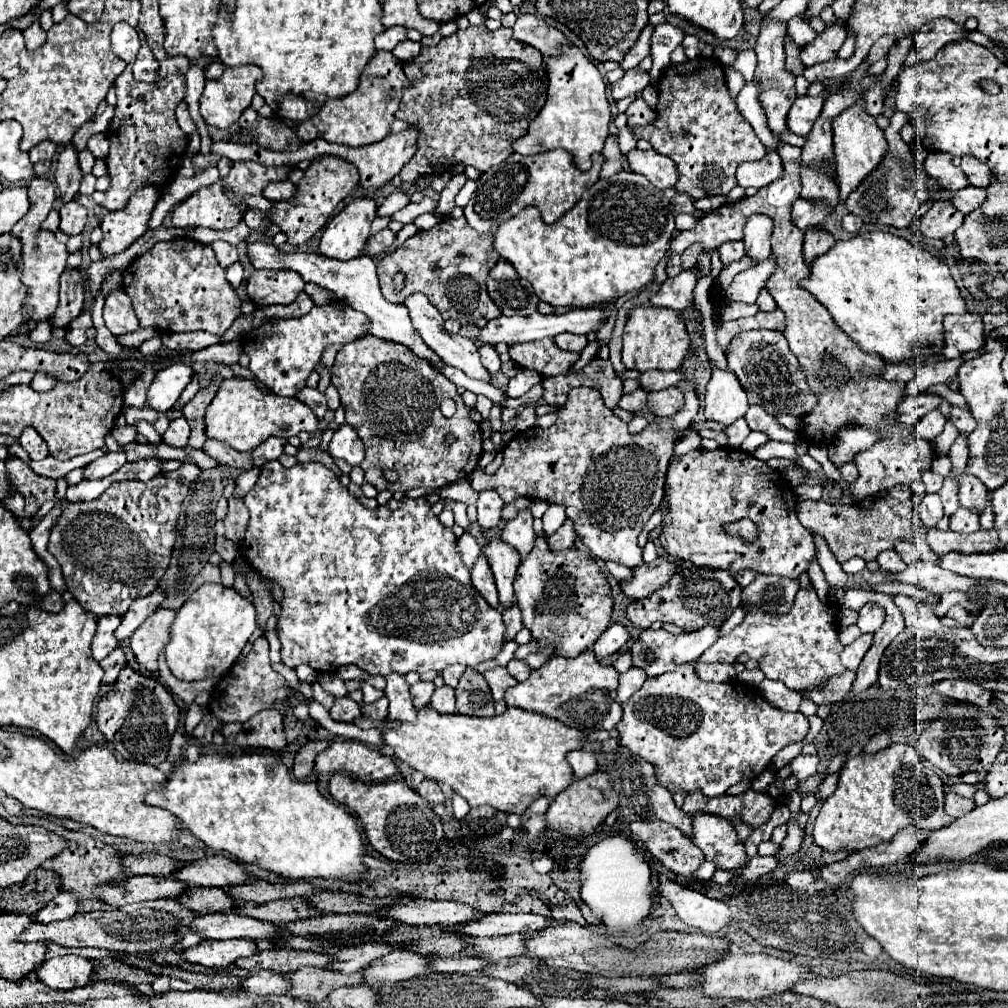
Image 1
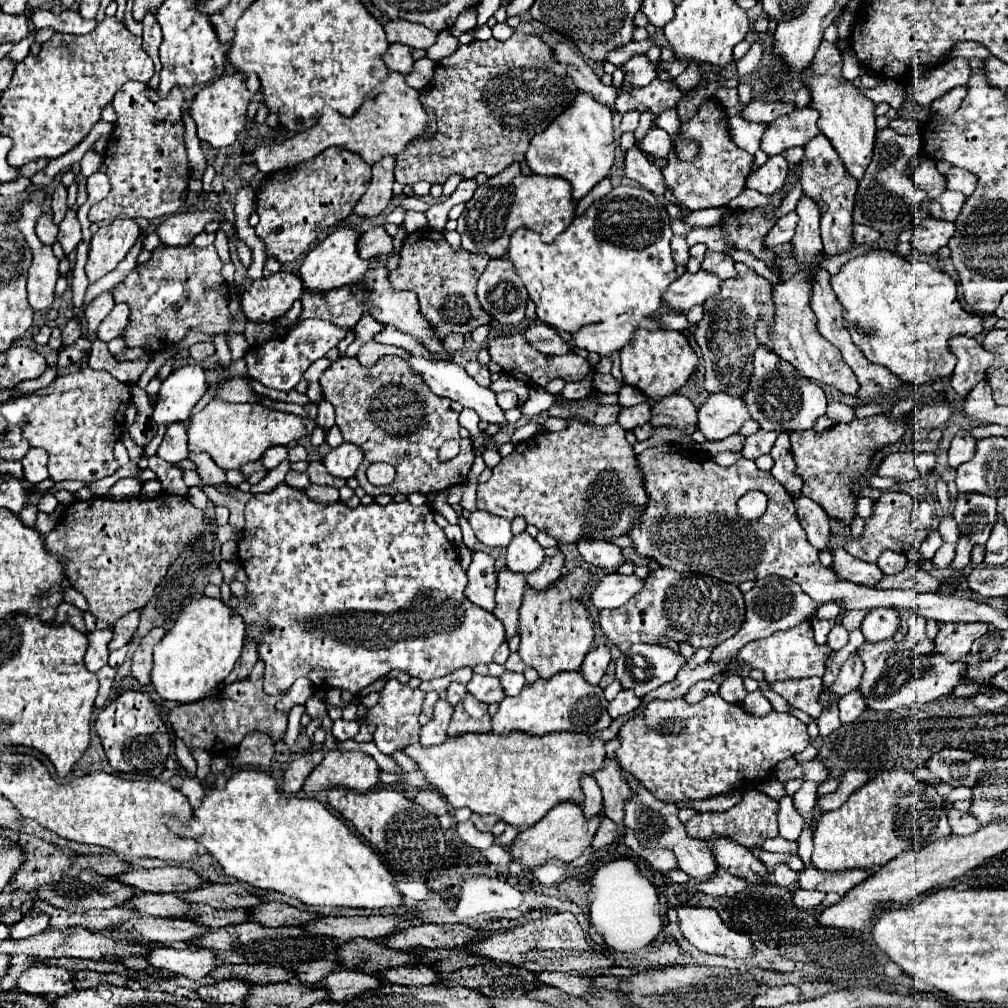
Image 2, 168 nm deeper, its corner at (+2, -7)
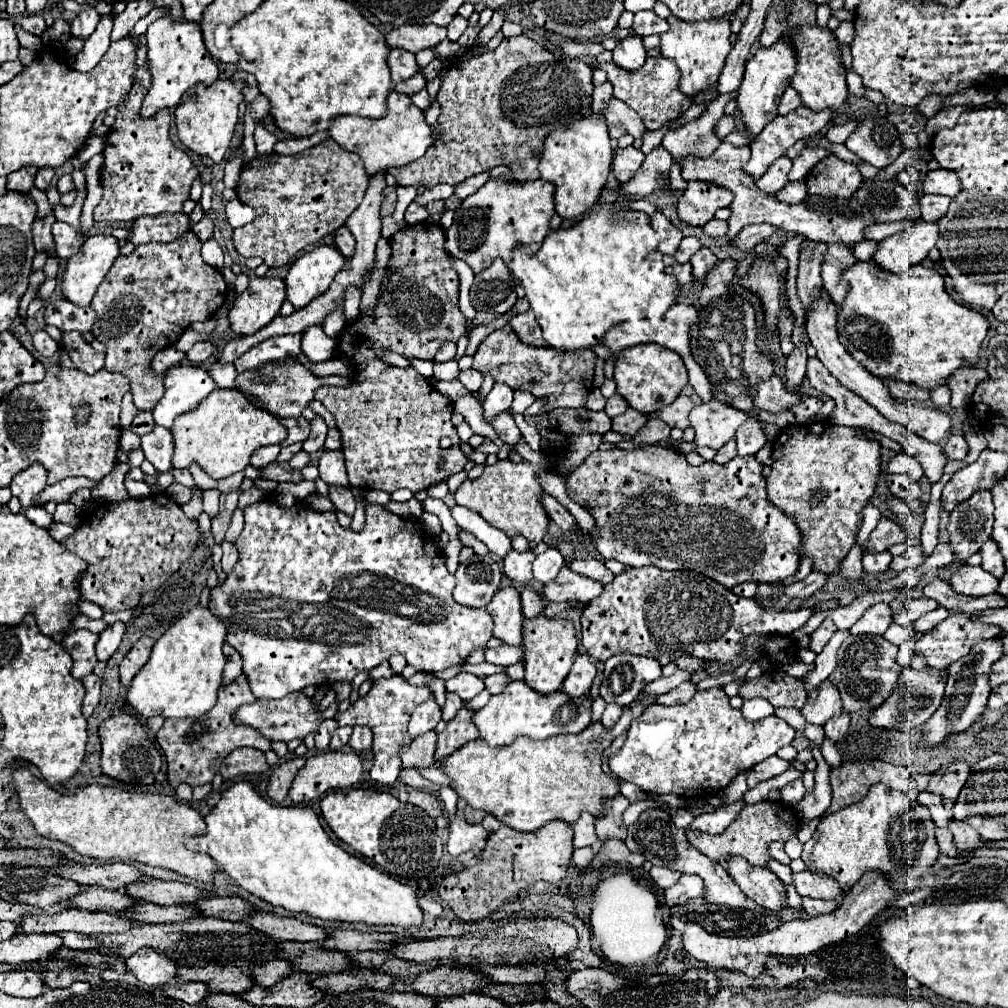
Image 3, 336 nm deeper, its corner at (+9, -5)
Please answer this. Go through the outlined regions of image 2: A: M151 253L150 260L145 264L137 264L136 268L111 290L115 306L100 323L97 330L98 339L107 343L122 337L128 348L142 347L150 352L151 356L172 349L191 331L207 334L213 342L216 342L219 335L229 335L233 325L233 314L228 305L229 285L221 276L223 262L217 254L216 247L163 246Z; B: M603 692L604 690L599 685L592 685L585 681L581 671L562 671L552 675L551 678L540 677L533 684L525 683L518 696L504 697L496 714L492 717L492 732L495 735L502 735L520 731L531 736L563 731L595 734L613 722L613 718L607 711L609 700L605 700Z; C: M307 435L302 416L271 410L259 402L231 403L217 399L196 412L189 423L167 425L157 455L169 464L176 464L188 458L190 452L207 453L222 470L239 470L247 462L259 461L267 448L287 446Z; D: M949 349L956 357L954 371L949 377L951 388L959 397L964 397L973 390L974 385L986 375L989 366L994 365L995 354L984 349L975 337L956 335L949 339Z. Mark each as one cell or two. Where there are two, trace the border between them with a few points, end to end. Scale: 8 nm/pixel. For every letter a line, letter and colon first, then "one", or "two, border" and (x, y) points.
A: two, border (115, 303), (122, 302), (129, 310), (129, 318), (121, 336)
B: one
C: two, border (186, 424), (187, 448), (190, 451)
D: one

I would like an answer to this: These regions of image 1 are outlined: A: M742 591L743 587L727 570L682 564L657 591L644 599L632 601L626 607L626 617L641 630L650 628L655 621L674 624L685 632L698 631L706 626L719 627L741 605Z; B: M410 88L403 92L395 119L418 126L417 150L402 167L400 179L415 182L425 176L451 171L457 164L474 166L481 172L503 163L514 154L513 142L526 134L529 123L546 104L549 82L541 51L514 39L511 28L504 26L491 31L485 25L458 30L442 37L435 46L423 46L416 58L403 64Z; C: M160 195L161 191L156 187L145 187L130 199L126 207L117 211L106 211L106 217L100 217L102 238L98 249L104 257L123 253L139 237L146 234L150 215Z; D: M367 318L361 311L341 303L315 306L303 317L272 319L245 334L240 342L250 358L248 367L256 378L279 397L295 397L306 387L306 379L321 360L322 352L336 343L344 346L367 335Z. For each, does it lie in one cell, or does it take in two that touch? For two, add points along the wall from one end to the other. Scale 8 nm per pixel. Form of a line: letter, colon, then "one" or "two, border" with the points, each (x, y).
A: one
B: one
C: one
D: one

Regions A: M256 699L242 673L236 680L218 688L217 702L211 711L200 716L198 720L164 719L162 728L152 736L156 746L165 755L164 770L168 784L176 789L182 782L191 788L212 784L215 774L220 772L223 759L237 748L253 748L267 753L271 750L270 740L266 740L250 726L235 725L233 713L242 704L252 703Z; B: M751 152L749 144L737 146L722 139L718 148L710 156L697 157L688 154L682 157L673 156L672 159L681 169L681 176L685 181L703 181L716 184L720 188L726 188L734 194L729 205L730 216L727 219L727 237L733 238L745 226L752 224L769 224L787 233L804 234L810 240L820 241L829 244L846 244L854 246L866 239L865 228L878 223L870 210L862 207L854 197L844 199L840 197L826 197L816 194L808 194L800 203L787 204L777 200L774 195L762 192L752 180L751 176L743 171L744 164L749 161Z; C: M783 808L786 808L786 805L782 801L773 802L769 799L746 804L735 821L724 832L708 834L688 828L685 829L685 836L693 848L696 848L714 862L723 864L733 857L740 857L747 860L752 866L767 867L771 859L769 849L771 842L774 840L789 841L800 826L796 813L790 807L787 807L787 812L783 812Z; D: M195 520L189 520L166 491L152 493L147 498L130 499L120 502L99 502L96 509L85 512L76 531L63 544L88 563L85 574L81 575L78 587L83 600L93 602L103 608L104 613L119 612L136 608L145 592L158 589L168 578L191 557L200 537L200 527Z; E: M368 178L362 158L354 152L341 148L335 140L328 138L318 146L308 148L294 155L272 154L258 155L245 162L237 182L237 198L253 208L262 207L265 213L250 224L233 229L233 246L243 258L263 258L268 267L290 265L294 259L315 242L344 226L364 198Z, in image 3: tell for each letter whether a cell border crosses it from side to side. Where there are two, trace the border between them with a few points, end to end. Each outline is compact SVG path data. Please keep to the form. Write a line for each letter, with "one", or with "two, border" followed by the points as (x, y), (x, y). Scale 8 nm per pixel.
A: one
B: one
C: one
D: one
E: one

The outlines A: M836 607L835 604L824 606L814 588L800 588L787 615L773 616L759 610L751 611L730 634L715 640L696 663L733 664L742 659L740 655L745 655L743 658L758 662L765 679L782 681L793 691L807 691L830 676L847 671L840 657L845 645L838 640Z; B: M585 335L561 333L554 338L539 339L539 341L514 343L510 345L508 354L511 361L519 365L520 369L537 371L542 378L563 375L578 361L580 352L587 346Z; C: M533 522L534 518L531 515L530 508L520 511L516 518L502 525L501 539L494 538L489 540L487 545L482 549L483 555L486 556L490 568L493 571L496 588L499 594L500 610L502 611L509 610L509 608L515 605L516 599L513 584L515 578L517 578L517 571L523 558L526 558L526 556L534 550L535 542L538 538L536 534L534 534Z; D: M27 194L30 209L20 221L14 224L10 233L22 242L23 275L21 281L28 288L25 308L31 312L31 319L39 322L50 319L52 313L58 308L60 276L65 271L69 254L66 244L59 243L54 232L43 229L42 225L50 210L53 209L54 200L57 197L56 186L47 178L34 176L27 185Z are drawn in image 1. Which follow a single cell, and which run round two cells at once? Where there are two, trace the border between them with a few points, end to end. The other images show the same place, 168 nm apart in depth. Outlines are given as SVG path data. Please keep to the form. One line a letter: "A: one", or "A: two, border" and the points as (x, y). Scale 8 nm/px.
A: one
B: two, border (553, 338), (553, 342), (559, 348), (579, 353)
C: two, border (499, 539), (507, 542), (522, 558)
D: one

